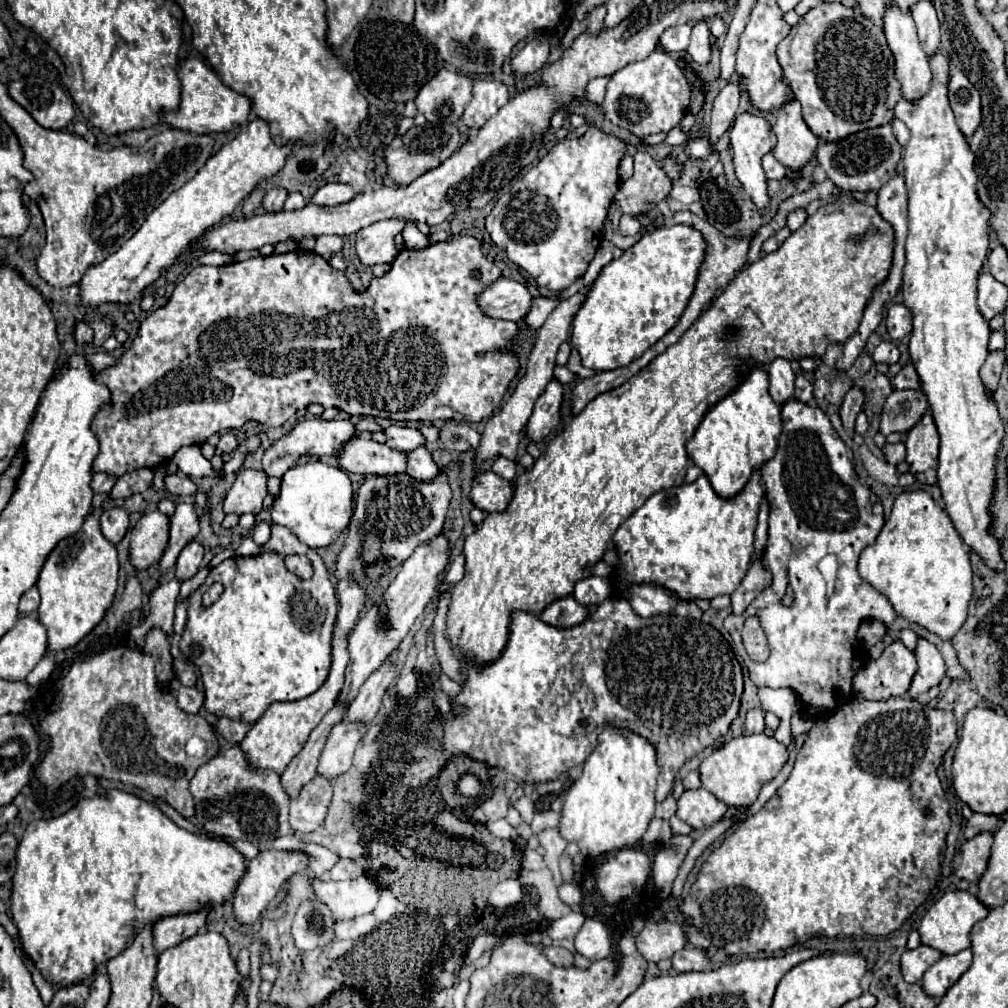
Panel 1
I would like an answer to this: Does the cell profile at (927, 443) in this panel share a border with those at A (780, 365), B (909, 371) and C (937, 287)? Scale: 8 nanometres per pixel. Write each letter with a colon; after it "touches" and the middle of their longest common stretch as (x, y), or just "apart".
A: apart
B: apart
C: touches (938, 443)

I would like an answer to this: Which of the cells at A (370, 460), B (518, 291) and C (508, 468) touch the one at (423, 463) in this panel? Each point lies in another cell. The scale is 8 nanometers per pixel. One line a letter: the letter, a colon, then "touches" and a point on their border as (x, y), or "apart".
A: touches (406, 463)
B: apart
C: apart

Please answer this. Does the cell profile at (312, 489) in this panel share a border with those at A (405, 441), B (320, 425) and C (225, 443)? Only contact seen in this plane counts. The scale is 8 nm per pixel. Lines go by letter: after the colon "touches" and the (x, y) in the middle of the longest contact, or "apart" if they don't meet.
A: apart
B: touches (289, 468)
C: apart

